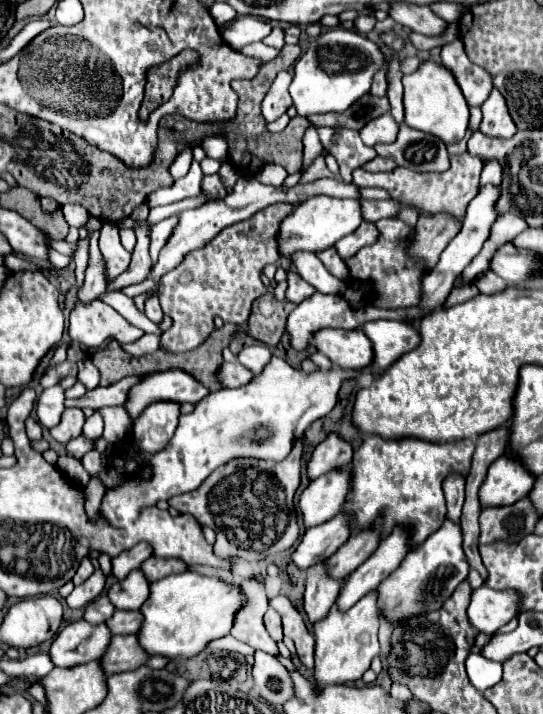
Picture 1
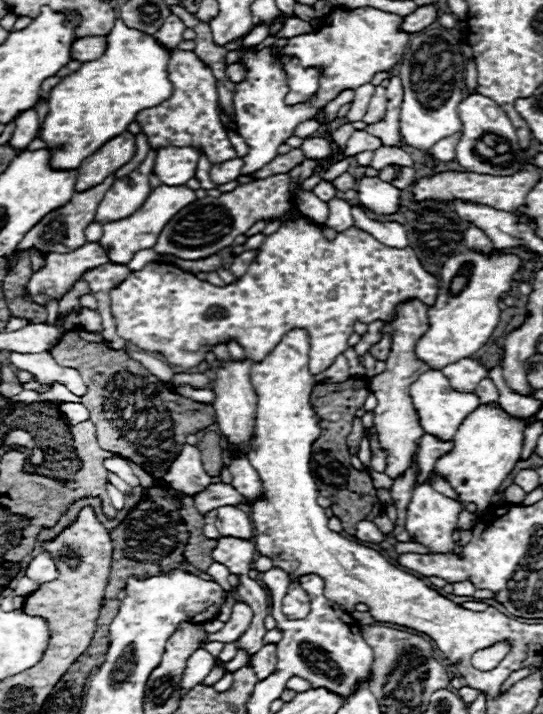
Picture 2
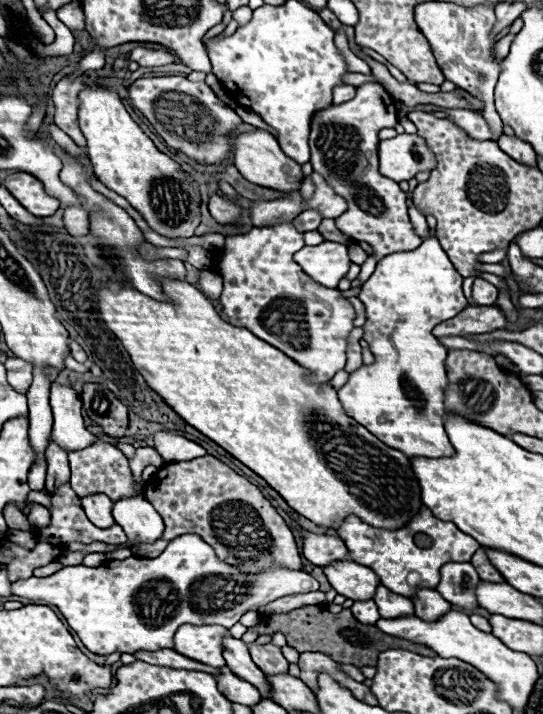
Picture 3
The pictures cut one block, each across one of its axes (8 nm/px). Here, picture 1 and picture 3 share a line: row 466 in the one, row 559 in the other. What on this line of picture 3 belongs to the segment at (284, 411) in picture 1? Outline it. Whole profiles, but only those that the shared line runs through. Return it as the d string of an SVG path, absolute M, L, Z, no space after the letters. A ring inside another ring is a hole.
M196 534L180 536L172 542L172 546L166 546L166 556L150 558L150 562L132 562L132 556L126 560L110 560L104 562L100 568L88 568L88 566L66 566L58 570L52 576L46 578L28 578L12 584L12 594L30 598L30 600L44 600L60 608L64 614L68 626L80 636L82 644L100 656L110 656L114 652L118 654L134 654L136 650L156 650L156 648L174 648L174 634L176 628L182 624L220 624L224 628L232 628L242 614L250 610L258 610L260 606L282 598L290 594L306 594L318 590L318 582L306 574L306 572L292 572L288 568L256 574L256 576L242 576L232 566L224 564L216 558L214 550L200 540ZM230 584L244 586L244 594L232 594L228 590Z

